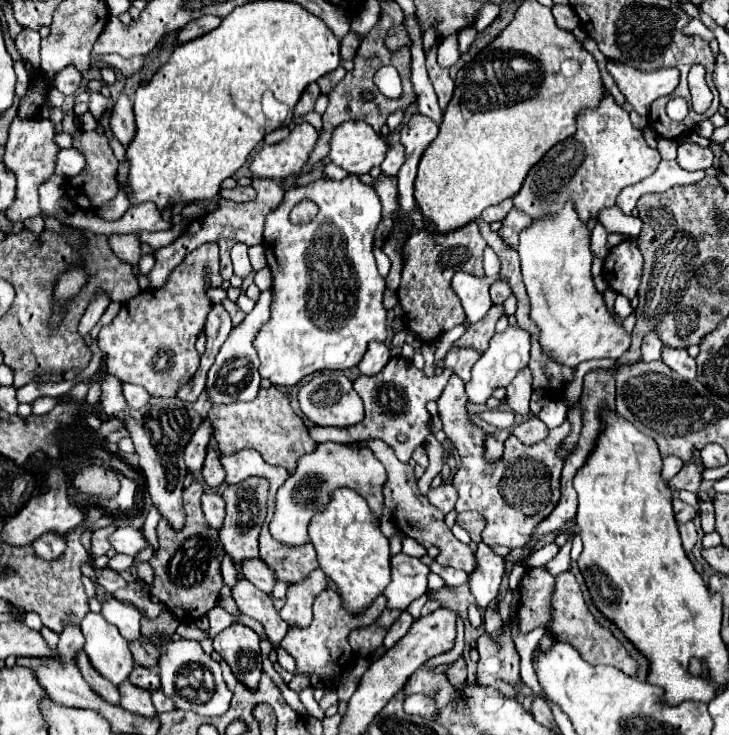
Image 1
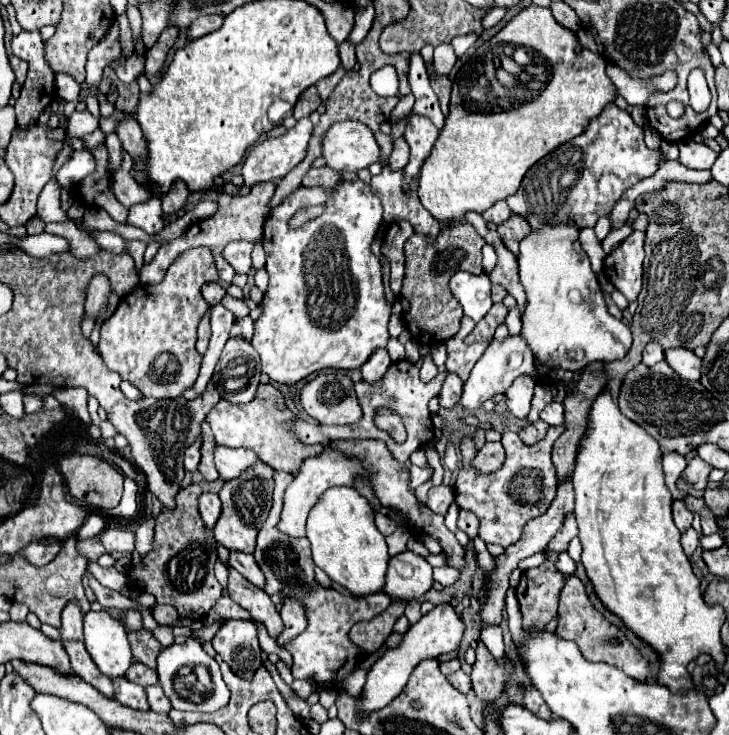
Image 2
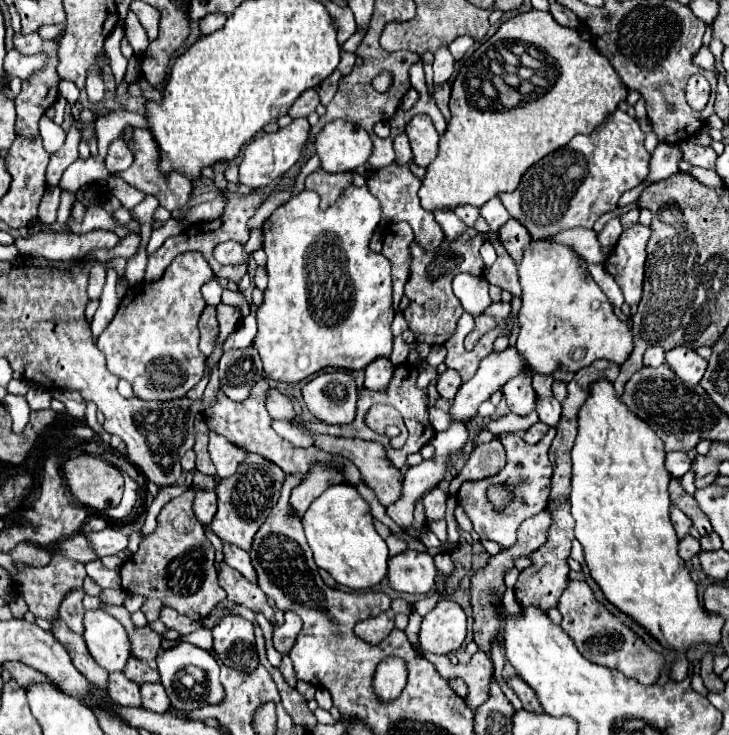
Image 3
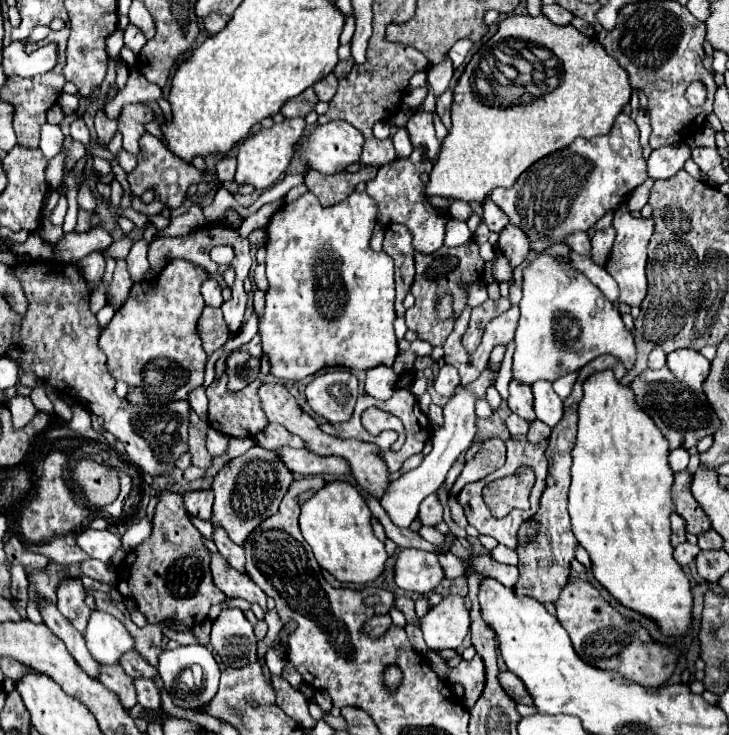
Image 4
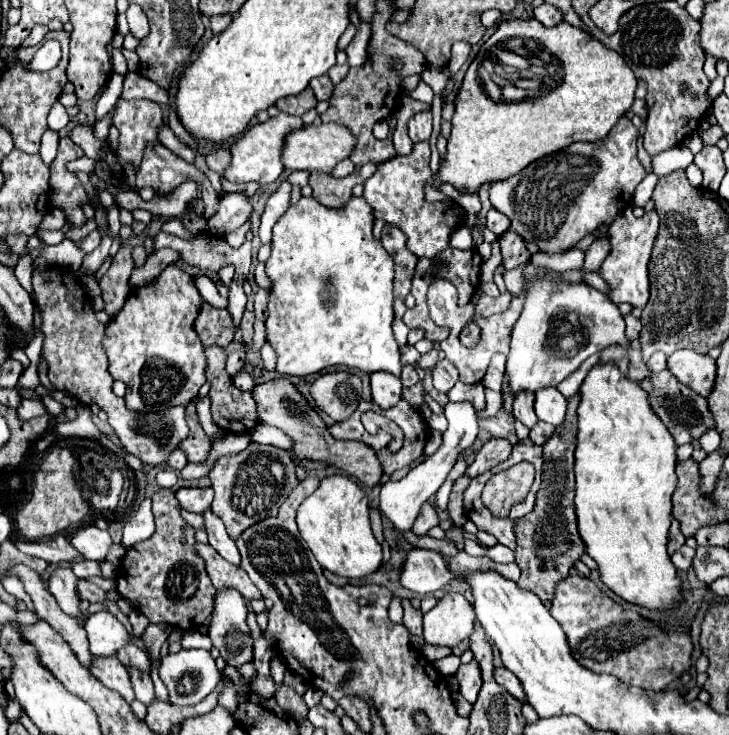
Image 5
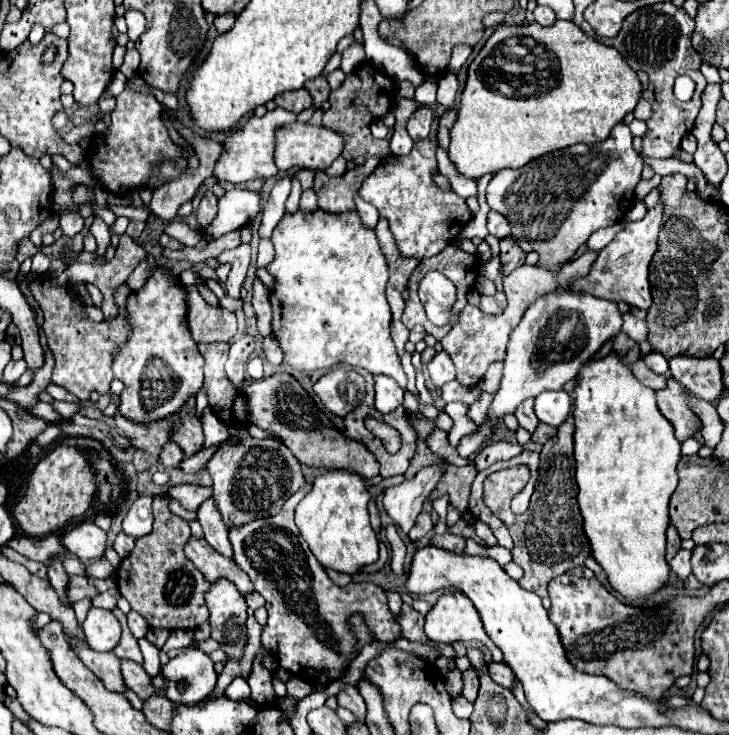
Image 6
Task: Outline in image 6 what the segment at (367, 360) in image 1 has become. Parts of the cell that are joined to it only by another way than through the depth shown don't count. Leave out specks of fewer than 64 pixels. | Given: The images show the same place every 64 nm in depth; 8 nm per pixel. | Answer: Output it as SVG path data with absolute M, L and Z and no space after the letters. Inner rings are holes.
M374 376L374 390L376 390L376 410L378 412L392 412L396 406L402 404L402 388L396 384L396 380L388 376Z

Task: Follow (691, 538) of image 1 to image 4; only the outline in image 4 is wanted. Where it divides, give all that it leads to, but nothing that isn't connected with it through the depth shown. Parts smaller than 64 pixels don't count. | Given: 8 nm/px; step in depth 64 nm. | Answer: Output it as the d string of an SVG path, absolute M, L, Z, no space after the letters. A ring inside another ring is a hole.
M684 542L684 544L678 544L678 546L676 546L676 550L674 550L674 558L676 558L682 566L688 566L688 564L690 564L690 560L694 560L698 552L700 552L698 544Z

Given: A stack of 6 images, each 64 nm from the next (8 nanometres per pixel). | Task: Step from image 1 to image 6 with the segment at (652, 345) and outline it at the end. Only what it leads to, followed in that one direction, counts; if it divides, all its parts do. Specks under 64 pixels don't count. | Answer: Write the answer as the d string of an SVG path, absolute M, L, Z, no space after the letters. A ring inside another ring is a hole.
M660 352L647 354L643 360L645 365L656 374L666 374L668 372L668 359Z

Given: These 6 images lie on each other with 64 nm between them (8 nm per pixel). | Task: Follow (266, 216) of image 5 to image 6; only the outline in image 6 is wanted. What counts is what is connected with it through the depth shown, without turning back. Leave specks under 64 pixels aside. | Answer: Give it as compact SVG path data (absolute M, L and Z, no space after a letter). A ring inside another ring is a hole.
M278 180L276 186L272 188L268 202L264 206L262 212L262 224L260 224L260 238L270 238L272 230L276 228L278 220L284 216L286 212L286 200L288 200L290 192L288 192L288 180Z

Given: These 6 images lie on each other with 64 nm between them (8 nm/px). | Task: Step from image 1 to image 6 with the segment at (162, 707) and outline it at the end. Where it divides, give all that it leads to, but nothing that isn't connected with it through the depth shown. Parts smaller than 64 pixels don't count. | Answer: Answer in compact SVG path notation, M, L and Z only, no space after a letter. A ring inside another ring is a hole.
M122 660L122 674L126 680L126 686L140 696L140 700L148 700L154 694L152 678L146 674L146 670L132 662L132 660Z

